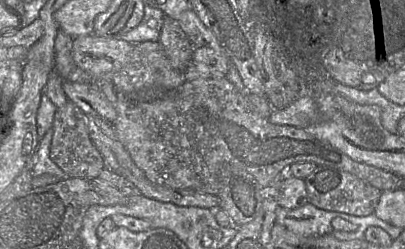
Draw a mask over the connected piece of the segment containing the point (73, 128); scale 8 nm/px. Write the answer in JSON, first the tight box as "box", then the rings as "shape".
{"box":[50,100,105,178],"shape":[[[68,100],[65,105],[56,110],[50,158],[68,178],[98,178],[105,167],[101,153],[89,136],[87,115],[72,101]]]}

